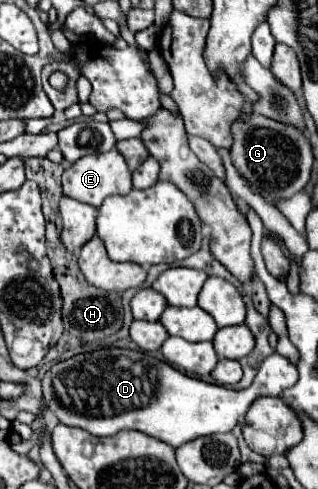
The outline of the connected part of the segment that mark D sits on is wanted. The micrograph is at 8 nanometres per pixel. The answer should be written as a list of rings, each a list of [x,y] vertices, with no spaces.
[[[114,347],[114,349],[98,349],[94,353],[74,355],[66,361],[52,365],[42,377],[42,397],[44,397],[46,409],[50,409],[58,417],[60,423],[86,429],[88,433],[92,433],[96,437],[110,437],[124,429],[138,429],[140,433],[156,437],[156,439],[168,443],[170,447],[180,447],[182,443],[198,439],[202,435],[232,431],[232,427],[246,415],[248,407],[252,405],[252,401],[258,395],[274,395],[274,397],[282,395],[282,391],[292,387],[296,381],[298,381],[298,369],[280,353],[272,353],[260,363],[254,383],[264,385],[264,393],[262,393],[262,387],[248,387],[244,391],[232,391],[232,389],[224,389],[220,385],[204,383],[204,381],[192,379],[192,377],[176,371],[168,363],[164,363],[148,353]]]

